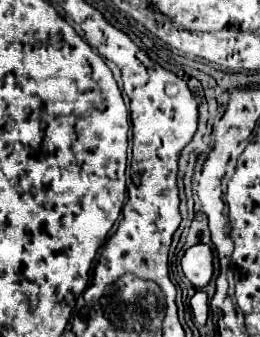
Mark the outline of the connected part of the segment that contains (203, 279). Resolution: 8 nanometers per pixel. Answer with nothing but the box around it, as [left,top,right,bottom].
[182,243,214,289]

